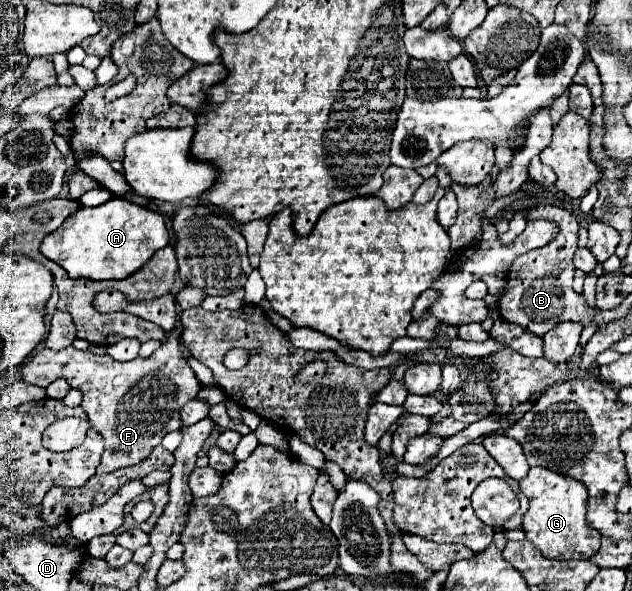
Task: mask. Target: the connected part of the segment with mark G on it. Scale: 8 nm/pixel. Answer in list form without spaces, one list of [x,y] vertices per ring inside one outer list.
[[[531,468],[519,484],[529,498],[529,510],[523,516],[527,540],[541,550],[543,556],[555,560],[585,560],[601,546],[601,534],[587,526],[587,488],[579,480],[551,472],[547,468]]]

